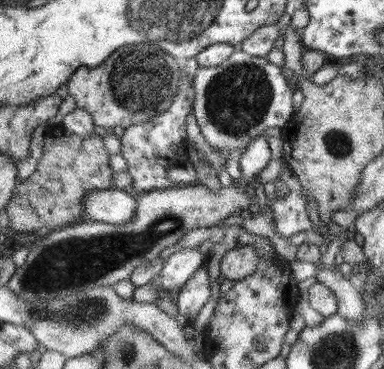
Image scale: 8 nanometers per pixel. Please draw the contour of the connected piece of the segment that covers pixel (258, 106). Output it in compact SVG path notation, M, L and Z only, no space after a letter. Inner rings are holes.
M243 50L233 52L216 67L199 66L194 74L195 102L192 105L192 111L194 111L201 135L208 141L209 145L227 154L236 149L243 153L244 149L256 137L262 136L265 130L270 127L283 129L294 113L291 100L294 91L287 83L286 74L282 67L269 62L267 57L252 56Z

